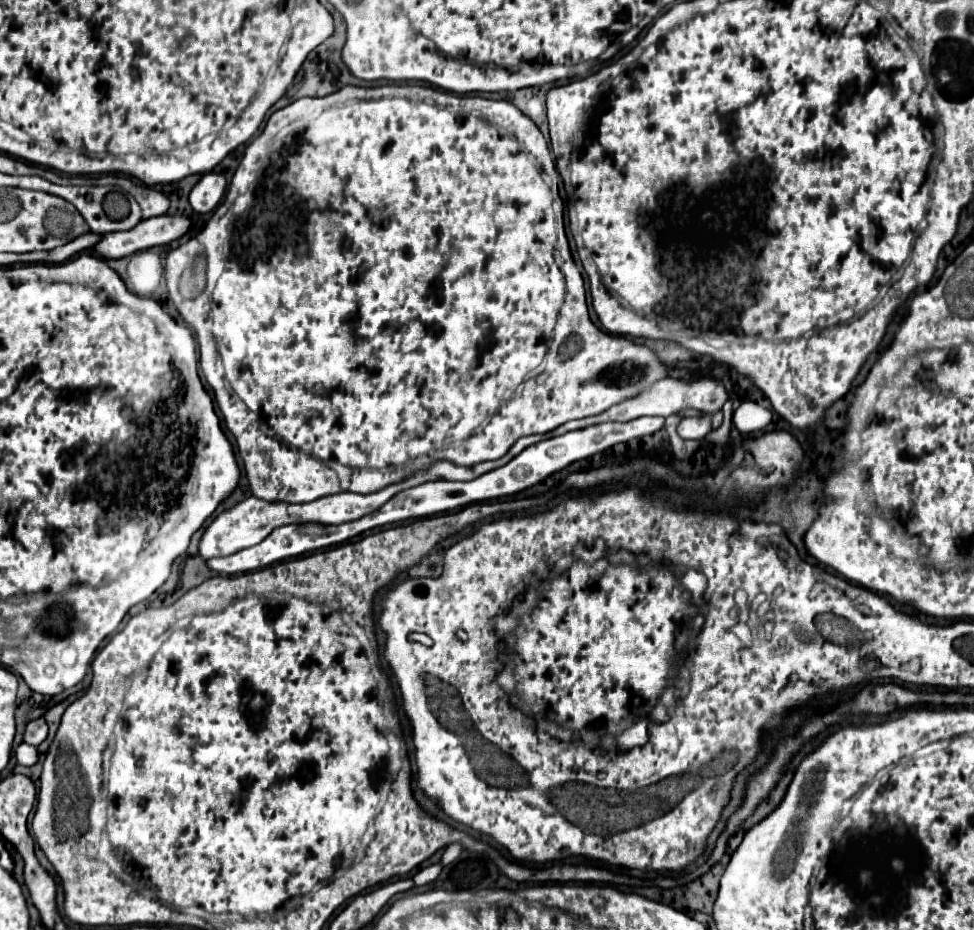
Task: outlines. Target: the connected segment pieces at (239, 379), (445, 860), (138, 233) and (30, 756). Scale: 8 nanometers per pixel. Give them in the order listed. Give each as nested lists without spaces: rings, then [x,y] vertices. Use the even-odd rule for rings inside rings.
[[[400,81],[400,85],[384,87],[350,85],[334,95],[298,99],[275,111],[262,133],[248,144],[225,198],[210,220],[197,236],[178,249],[170,250],[166,257],[166,283],[176,283],[176,279],[180,279],[179,290],[184,301],[190,301],[190,307],[182,307],[180,297],[180,301],[176,301],[178,311],[194,329],[199,365],[214,391],[226,427],[236,437],[250,489],[258,499],[308,503],[340,493],[338,473],[328,461],[350,467],[348,491],[374,493],[438,459],[450,459],[458,465],[500,459],[524,435],[548,433],[566,421],[598,415],[610,405],[634,397],[644,387],[666,377],[666,367],[658,361],[654,351],[626,337],[608,335],[590,321],[584,280],[570,255],[565,232],[565,202],[558,189],[561,177],[546,139],[532,119],[508,101],[460,97],[419,85],[423,82],[426,81]],[[448,199],[450,211],[446,209]],[[199,256],[204,257],[203,269]],[[390,465],[396,469],[386,471]]]
[[[452,843],[452,845],[448,845],[443,852],[440,863],[445,866],[456,862],[457,859],[459,859],[462,850],[462,847],[460,847],[458,843]]]
[[[160,215],[140,221],[130,231],[108,233],[94,249],[104,259],[120,259],[156,245],[168,245],[170,241],[186,235],[190,225],[192,219],[188,215]]]
[[[20,743],[16,749],[16,759],[20,765],[34,765],[38,761],[38,749],[28,743]]]

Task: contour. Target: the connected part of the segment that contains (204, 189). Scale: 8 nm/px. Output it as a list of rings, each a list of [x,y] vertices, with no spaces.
[[[208,173],[192,189],[190,203],[192,203],[194,211],[208,213],[208,211],[212,211],[220,203],[220,199],[224,197],[224,191],[226,191],[226,179],[224,179],[224,175]]]

